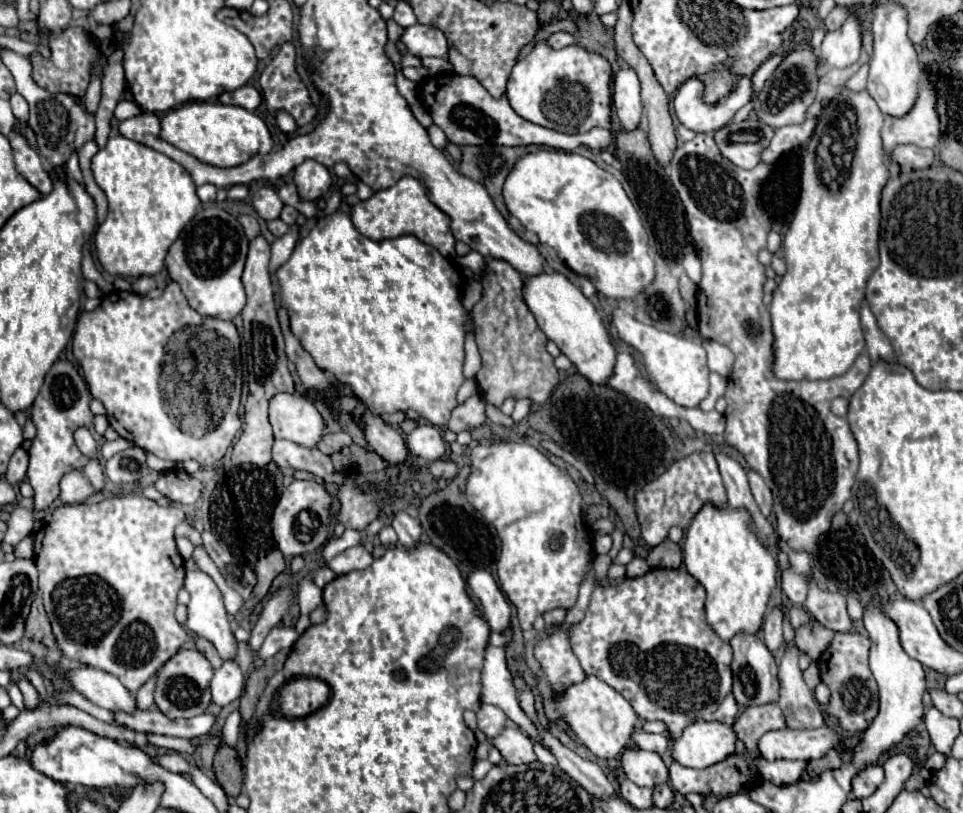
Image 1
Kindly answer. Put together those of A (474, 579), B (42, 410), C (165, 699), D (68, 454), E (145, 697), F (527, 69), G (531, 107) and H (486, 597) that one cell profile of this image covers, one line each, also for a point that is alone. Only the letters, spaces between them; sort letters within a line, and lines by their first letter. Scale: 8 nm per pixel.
A H
B D
C
E
F G

